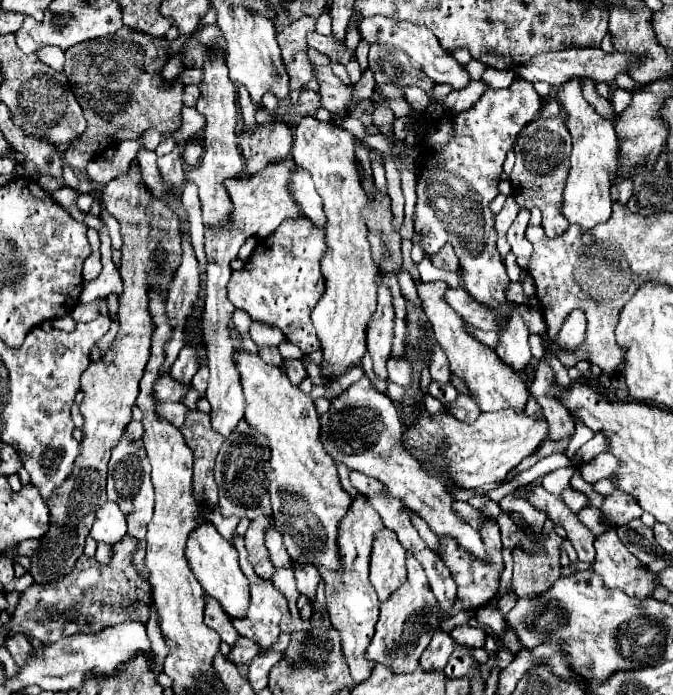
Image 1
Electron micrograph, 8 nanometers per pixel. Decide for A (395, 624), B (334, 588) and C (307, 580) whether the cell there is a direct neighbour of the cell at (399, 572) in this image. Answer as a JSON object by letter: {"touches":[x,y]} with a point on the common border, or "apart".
{"A":{"touches":[403,582]},"B":{"touches":[369,565]},"C":"apart"}

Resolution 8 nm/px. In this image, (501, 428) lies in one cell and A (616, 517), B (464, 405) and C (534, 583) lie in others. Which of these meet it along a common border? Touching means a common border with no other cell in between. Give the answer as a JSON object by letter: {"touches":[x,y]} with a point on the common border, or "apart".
{"A":"apart","B":{"touches":[466,421]},"C":"apart"}

